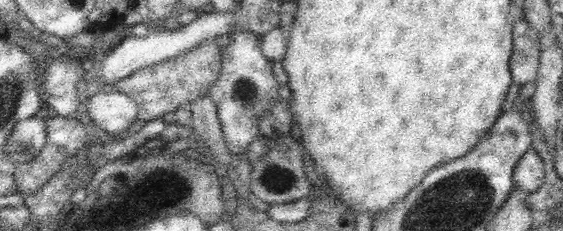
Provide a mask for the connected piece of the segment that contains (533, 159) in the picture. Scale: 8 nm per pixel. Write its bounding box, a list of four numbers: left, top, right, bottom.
[513,149,545,192]

